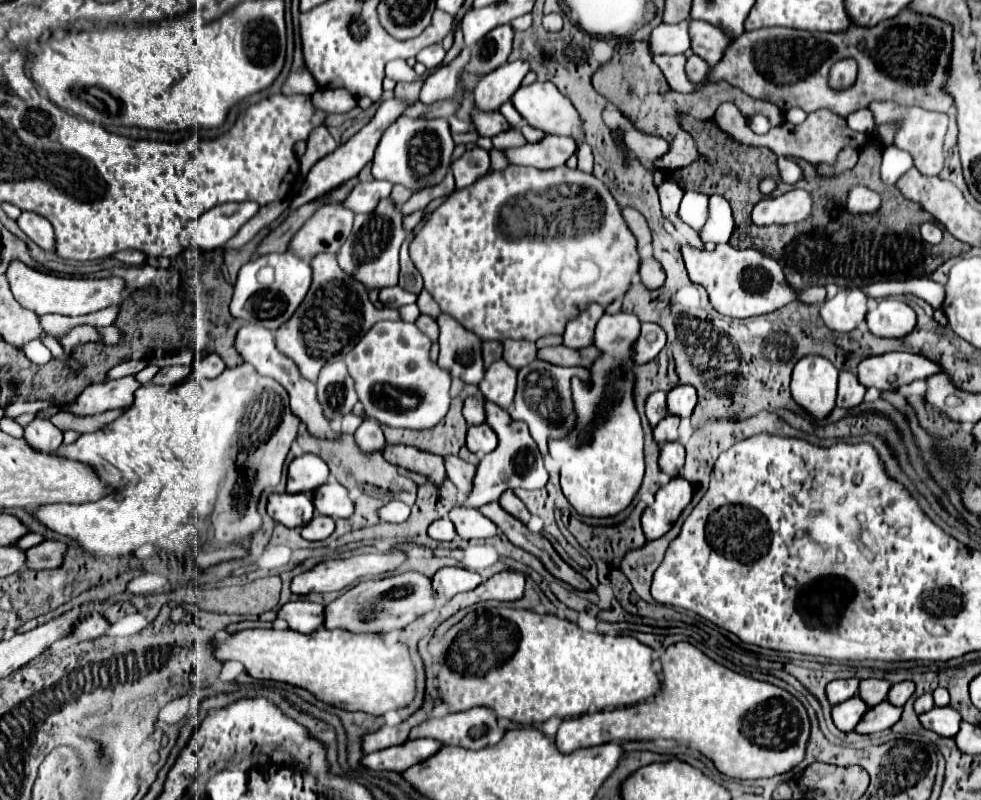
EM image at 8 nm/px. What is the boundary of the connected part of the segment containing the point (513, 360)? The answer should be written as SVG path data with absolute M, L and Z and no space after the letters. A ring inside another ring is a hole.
M504 340L504 360L512 368L522 368L536 358L536 342L528 340Z

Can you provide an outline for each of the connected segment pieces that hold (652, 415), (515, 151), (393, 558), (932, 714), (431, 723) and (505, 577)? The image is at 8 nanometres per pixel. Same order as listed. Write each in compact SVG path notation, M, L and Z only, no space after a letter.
M654 392L646 400L646 416L652 426L660 422L668 414L668 404L666 404L666 392Z
M546 136L542 142L526 144L520 148L508 148L502 152L506 160L516 166L556 168L564 166L566 160L576 152L576 142L568 136Z
M360 554L352 556L346 560L328 560L318 566L314 566L310 572L304 572L292 580L292 592L294 594L310 594L310 592L334 592L334 590L344 590L352 584L358 584L364 578L380 578L386 574L392 574L398 566L402 566L408 560L406 554Z
M936 706L930 712L924 712L920 716L920 722L926 730L932 730L940 736L956 736L958 730L960 730L962 716L952 706L944 706L944 708Z
M470 708L464 712L454 712L444 718L430 718L410 732L410 738L434 738L446 746L464 746L480 750L486 746L496 746L506 734L506 728L498 724L492 710Z
M512 570L498 572L490 580L480 584L474 592L480 600L520 600L524 596L524 574Z

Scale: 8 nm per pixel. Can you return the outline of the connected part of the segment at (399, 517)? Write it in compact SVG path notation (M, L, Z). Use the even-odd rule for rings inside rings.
M398 500L388 502L384 508L380 508L380 520L384 522L406 522L410 516L410 506Z

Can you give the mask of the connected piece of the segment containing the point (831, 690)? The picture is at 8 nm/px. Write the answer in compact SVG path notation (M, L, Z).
M848 678L848 680L832 680L828 684L828 700L836 706L852 696L858 694L860 688L860 680L858 678Z

